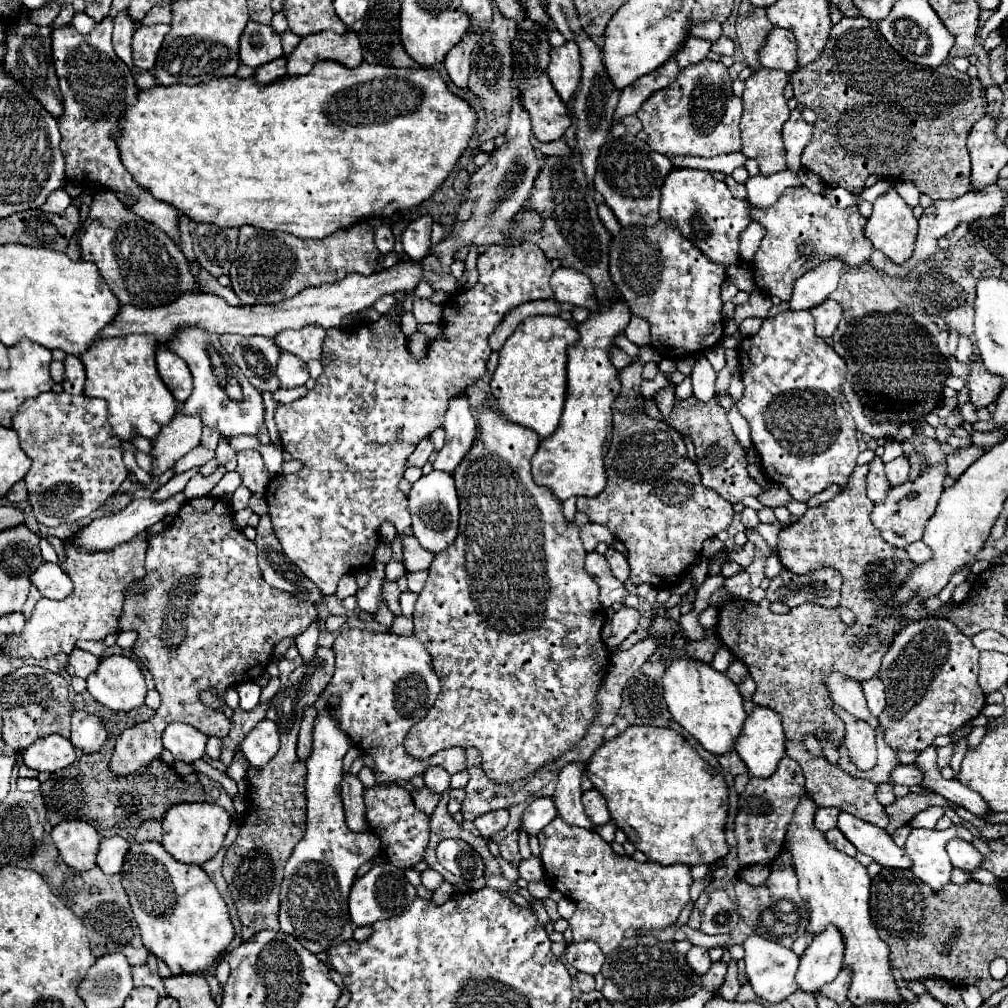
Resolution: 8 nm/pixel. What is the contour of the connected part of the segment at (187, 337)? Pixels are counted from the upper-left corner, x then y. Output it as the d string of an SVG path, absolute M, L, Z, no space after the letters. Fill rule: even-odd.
M179 328L175 336L165 344L167 350L175 352L185 360L193 374L193 394L183 404L183 410L193 414L199 412L205 426L213 426L221 436L237 436L237 434L257 434L263 424L263 398L261 392L255 390L245 374L233 364L231 356L219 342L217 334L199 330L199 328Z

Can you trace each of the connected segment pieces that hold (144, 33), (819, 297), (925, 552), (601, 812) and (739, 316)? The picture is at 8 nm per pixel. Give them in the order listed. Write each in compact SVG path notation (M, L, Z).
M169 24L137 26L133 34L133 62L141 70L151 70L161 48L165 34L171 30Z
M833 258L825 260L825 264L817 264L817 268L813 268L811 272L805 272L805 276L795 282L791 310L809 310L815 304L825 302L837 288L843 268L845 262L841 258Z
M919 540L919 542L913 542L913 544L907 544L905 546L909 558L915 562L915 564L921 564L923 560L929 560L931 558L931 550Z
M595 788L583 792L583 806L585 806L585 814L591 818L591 822L595 826L607 824L611 820L611 814L607 810L607 802Z
M755 290L755 292L749 296L749 300L735 310L735 316L733 316L733 318L727 322L727 326L725 326L725 334L731 332L731 322L733 322L733 324L741 324L747 316L755 316L755 318L765 320L769 308L771 308L771 298L769 298L767 294L763 294L761 290Z

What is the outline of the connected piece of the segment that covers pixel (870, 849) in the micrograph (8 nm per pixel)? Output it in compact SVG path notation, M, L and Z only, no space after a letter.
M847 812L839 814L839 830L851 840L851 844L871 856L875 862L881 866L891 866L891 868L911 868L911 860L903 848L899 848L893 838L883 830L877 828L869 822L863 822Z

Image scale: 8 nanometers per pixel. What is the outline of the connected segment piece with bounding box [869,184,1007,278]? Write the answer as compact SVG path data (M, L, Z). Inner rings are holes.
M991 184L989 188L985 188L985 190L981 190L981 192L967 192L965 196L959 196L959 198L955 198L955 200L937 200L937 202L933 202L933 206L925 208L925 212L923 212L923 216L921 216L921 220L919 220L919 234L917 234L915 252L913 252L913 256L911 256L905 264L901 264L901 266L893 264L883 252L879 252L879 250L875 250L875 248L873 248L873 252L871 252L871 260L869 260L869 262L871 262L871 266L875 266L877 270L883 270L883 272L889 274L889 276L899 276L899 278L903 278L903 276L909 274L911 268L915 268L917 262L923 262L925 258L929 258L929 256L937 250L937 240L939 240L943 234L947 234L949 230L953 230L953 228L955 228L957 224L961 224L961 222L971 224L971 222L975 222L975 220L995 216L995 214L1003 208L1005 198L1007 198L1005 190L999 188L997 184Z

